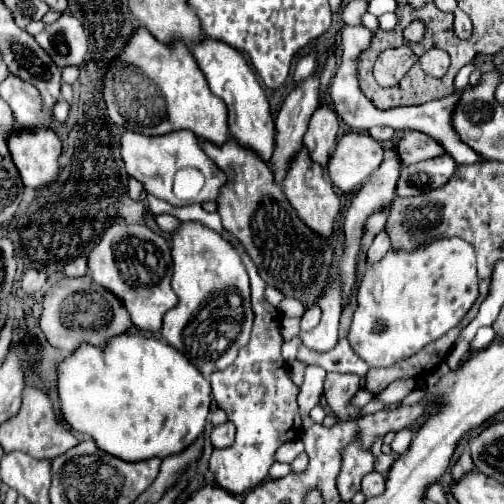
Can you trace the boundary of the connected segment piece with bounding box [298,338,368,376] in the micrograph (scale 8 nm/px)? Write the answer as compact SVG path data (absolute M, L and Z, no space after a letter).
M342 338L330 352L315 352L302 345L298 350L298 360L304 364L322 366L326 372L352 372L358 376L364 376L368 372L366 362L354 356L346 338Z

